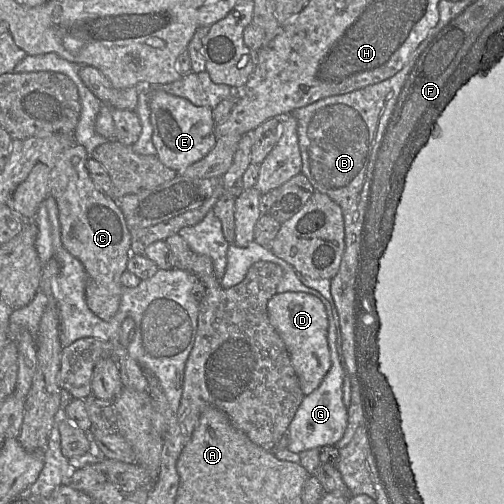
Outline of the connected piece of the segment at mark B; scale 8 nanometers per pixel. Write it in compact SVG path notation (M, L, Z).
M406 64L400 71L398 71L396 74L394 74L392 77L385 79L381 82L363 87L358 90L354 90L352 92L348 92L345 94L340 94L340 95L334 95L334 96L329 96L326 98L323 98L321 100L318 100L312 104L309 104L307 106L304 106L302 108L298 108L294 110L292 114L298 122L298 138L299 138L299 148L301 152L301 158L302 158L302 169L301 173L307 177L315 191L323 193L327 196L329 196L334 202L336 202L342 209L342 216L344 219L344 243L345 243L345 248L344 248L344 253L341 258L340 262L340 267L337 272L337 274L331 279L331 284L330 284L330 292L332 295L332 298L334 300L334 304L336 307L337 311L334 311L333 317L334 321L336 324L336 349L337 349L337 354L339 358L339 362L342 368L342 373L343 377L350 377L351 378L351 372L354 369L354 355L353 355L353 297L354 297L354 279L355 279L355 273L356 273L356 266L357 266L357 255L358 255L358 245L360 242L360 231L361 231L361 226L362 226L362 219L363 219L363 214L364 214L364 209L366 205L366 199L367 199L367 192L368 192L368 187L369 187L369 182L371 178L371 172L373 168L373 163L375 159L375 155L379 146L379 142L381 140L382 133L385 129L385 126L390 119L390 116L393 112L394 106L397 102L398 96L401 92L404 79L407 75L407 73L410 71L411 67L413 65Z

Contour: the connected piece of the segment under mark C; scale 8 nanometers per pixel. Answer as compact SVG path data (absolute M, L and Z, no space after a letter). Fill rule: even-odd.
M78 143L66 148L51 170L48 195L57 203L63 247L84 266L86 303L96 316L109 321L120 305L121 275L127 270L131 255L131 237L117 201L98 190L92 182L86 168L88 158L86 149Z

